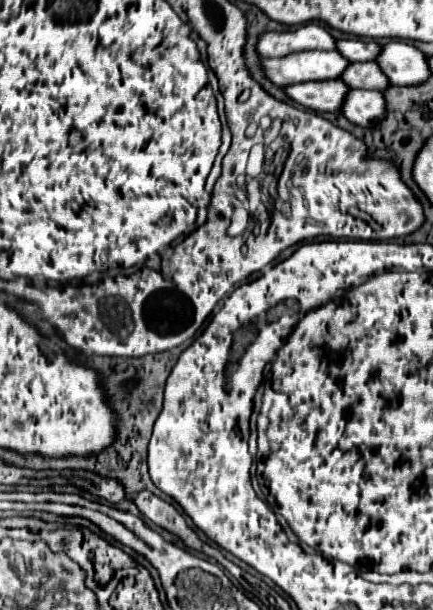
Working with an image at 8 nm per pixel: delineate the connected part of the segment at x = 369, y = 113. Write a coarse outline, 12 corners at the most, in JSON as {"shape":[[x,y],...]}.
{"shape":[[350,89],[340,113],[370,127],[386,113],[380,91]]}

